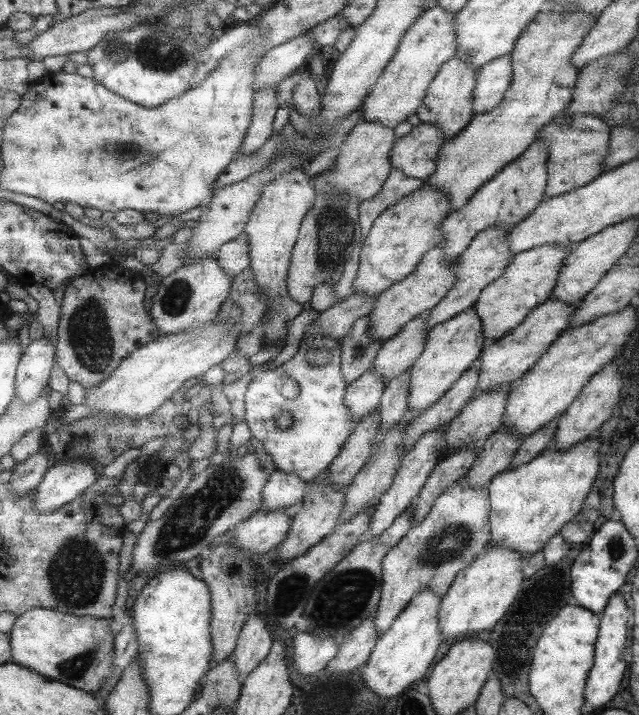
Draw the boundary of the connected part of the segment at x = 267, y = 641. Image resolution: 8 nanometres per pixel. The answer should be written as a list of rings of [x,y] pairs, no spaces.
[[[256,611],[249,615],[245,626],[242,626],[237,648],[232,654],[234,668],[244,676],[253,672],[273,648],[273,634],[266,624],[266,617],[261,618]]]

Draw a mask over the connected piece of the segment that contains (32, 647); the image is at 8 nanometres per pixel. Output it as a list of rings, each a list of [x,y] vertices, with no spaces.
[[[34,608],[17,617],[9,634],[14,663],[78,690],[93,693],[100,689],[114,669],[114,641],[117,639],[110,630],[108,618],[74,616],[50,608]]]

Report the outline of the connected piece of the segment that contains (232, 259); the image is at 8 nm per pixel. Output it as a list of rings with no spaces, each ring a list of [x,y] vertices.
[[[246,232],[238,234],[238,237],[222,246],[216,252],[218,266],[226,270],[226,274],[235,277],[242,274],[250,266],[250,244],[246,238]]]

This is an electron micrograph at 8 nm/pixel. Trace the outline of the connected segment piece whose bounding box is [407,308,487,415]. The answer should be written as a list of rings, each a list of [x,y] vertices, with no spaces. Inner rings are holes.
[[[473,308],[430,329],[425,350],[409,372],[411,376],[409,377],[410,394],[407,410],[419,415],[426,408],[436,404],[438,398],[444,396],[472,368],[472,365],[477,363],[486,345],[484,327]]]

